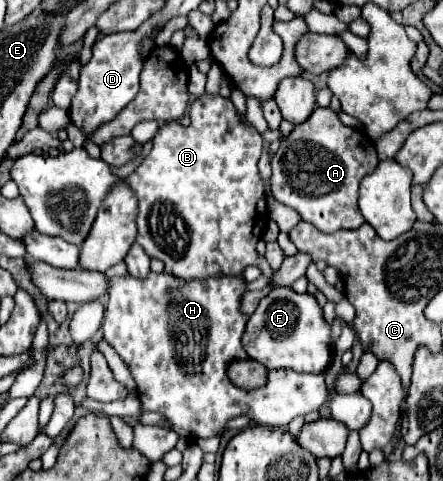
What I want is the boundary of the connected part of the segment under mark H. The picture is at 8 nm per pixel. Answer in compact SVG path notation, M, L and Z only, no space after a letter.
M148 273L148 277L144 279L136 279L132 275L124 275L124 277L110 277L108 279L108 307L106 307L106 313L104 313L104 339L114 347L114 351L122 357L122 361L128 365L134 381L136 381L136 387L138 387L138 395L140 395L140 401L142 401L142 407L144 407L144 413L146 411L156 411L156 413L162 413L170 423L172 423L172 429L180 435L180 437L186 437L190 441L196 441L198 437L214 437L214 435L222 435L226 423L238 415L246 415L250 417L254 423L258 425L266 425L266 427L286 427L294 417L300 417L300 415L306 415L310 411L320 411L320 407L324 403L328 403L330 399L330 391L326 387L325 374L305 374L305 373L292 373L292 371L268 371L268 385L266 387L260 387L256 391L242 391L242 389L236 389L236 385L232 385L232 381L228 379L228 365L232 363L232 331L234 329L246 329L246 323L248 323L248 315L244 315L240 311L240 299L246 291L246 281L242 277L208 277L206 281L184 281L172 273Z

